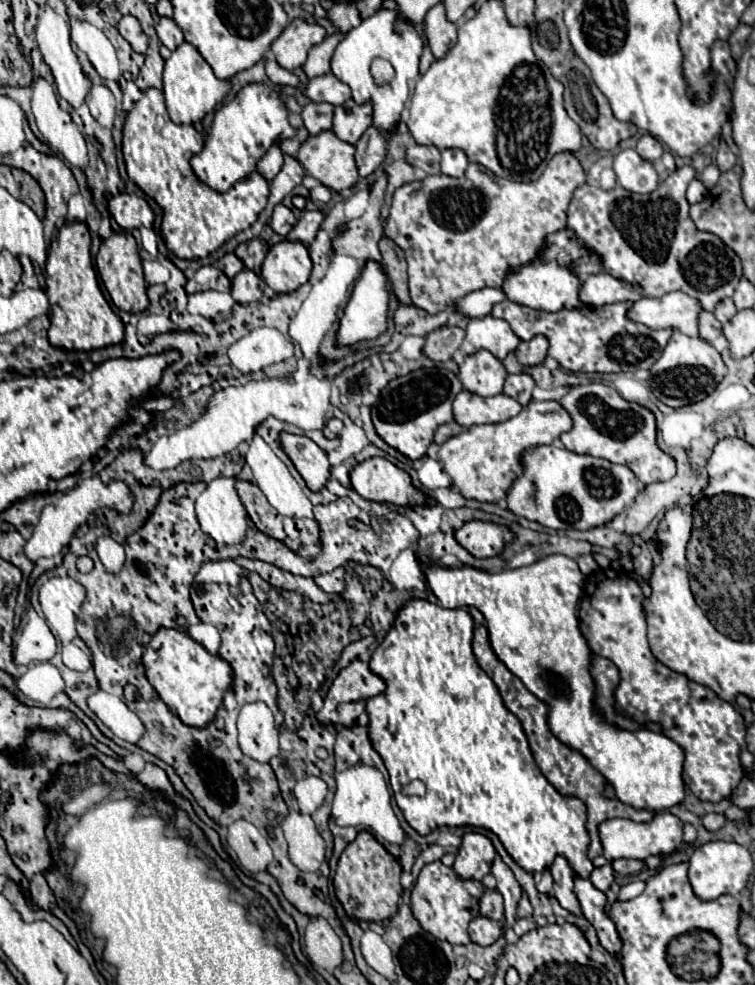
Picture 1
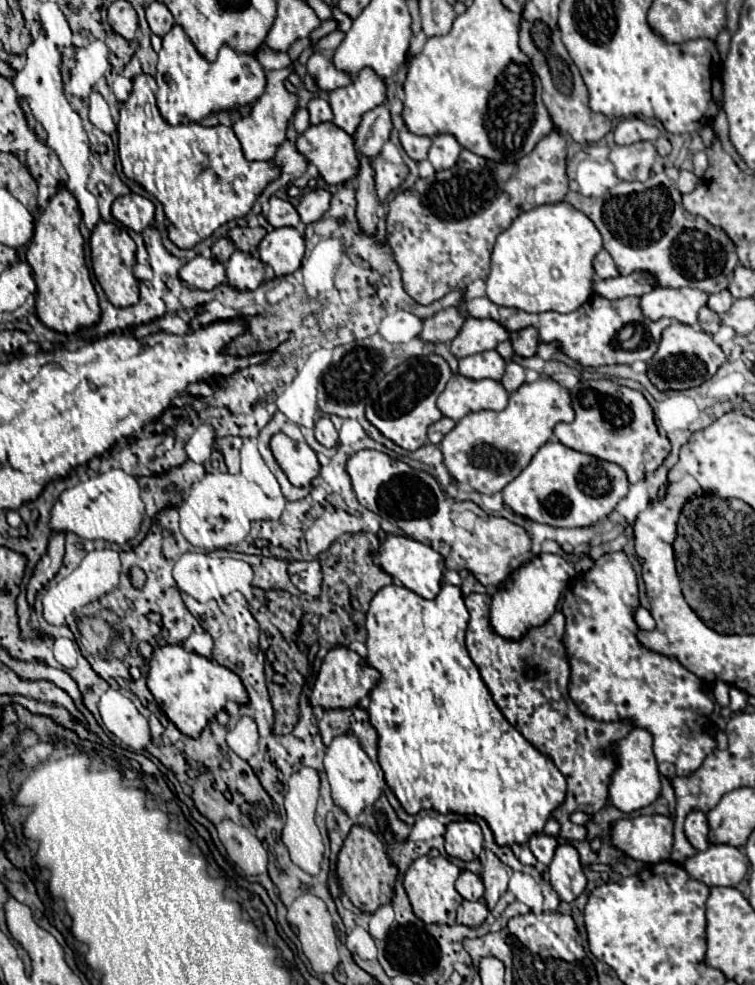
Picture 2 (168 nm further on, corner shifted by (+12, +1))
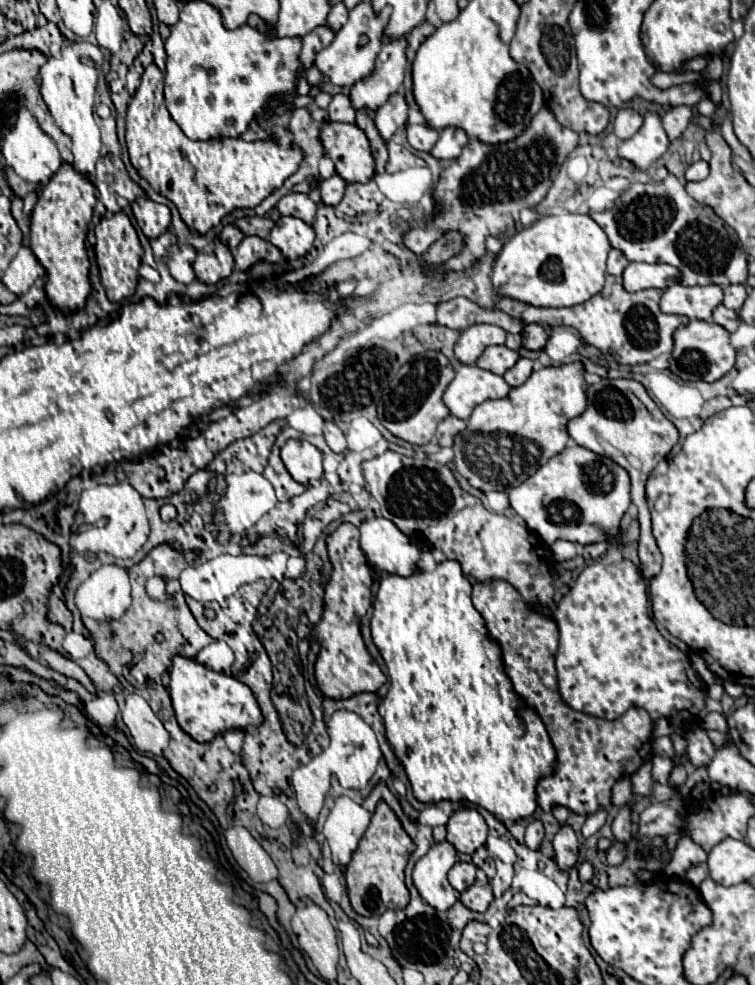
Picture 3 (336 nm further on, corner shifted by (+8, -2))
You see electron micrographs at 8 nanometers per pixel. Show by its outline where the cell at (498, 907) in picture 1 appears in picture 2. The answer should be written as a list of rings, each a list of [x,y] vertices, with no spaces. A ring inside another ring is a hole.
[[[462,870],[460,872],[460,876],[456,880],[456,890],[466,900],[480,900],[484,896],[482,880],[474,872],[470,872],[470,870]]]

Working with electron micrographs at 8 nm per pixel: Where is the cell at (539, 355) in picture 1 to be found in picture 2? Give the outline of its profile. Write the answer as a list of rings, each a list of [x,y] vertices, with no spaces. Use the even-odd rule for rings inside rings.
[[[532,326],[522,328],[520,332],[514,332],[514,334],[510,336],[510,340],[512,340],[514,352],[516,352],[518,356],[524,356],[524,358],[534,356],[534,354],[536,354],[536,348],[538,348],[538,344],[540,344],[540,340],[538,340],[538,330],[532,328]]]

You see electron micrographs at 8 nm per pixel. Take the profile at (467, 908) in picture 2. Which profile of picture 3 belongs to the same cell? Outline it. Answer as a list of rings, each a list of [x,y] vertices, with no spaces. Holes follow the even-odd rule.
[[[476,879],[476,883],[470,889],[460,893],[460,901],[464,903],[464,907],[468,907],[468,909],[472,909],[476,913],[486,913],[488,905],[492,903],[492,899],[494,897],[492,897],[490,885],[480,881],[480,879]]]

